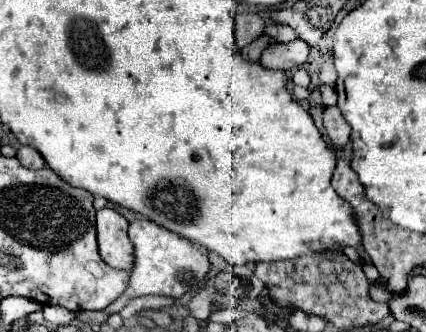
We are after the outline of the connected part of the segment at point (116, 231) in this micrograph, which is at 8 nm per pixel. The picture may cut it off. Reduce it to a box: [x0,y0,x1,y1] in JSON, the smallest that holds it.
[96,209,134,271]

